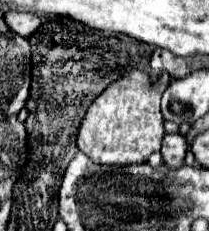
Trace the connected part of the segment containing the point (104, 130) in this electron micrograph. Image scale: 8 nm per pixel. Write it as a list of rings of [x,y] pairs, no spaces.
[[[129,72],[127,76],[111,82],[93,104],[89,106],[77,134],[77,146],[95,164],[127,166],[147,162],[149,154],[161,150],[163,140],[163,116],[161,116],[161,94],[169,86],[169,74],[163,74],[157,82],[151,82],[147,72]]]

